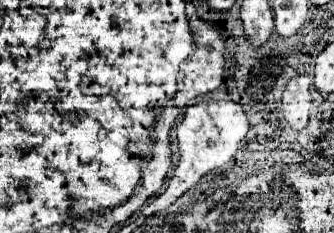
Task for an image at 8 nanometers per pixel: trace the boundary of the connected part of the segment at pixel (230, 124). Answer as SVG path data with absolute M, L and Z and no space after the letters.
M221 99L221 101L201 101L197 105L187 107L183 121L177 125L181 161L171 171L167 189L161 193L161 197L157 197L157 201L153 201L153 205L149 205L149 215L153 215L153 209L157 211L167 209L175 199L179 199L187 189L191 189L205 173L223 165L227 159L227 151L233 151L233 147L241 143L247 131L249 131L249 121L241 103Z

